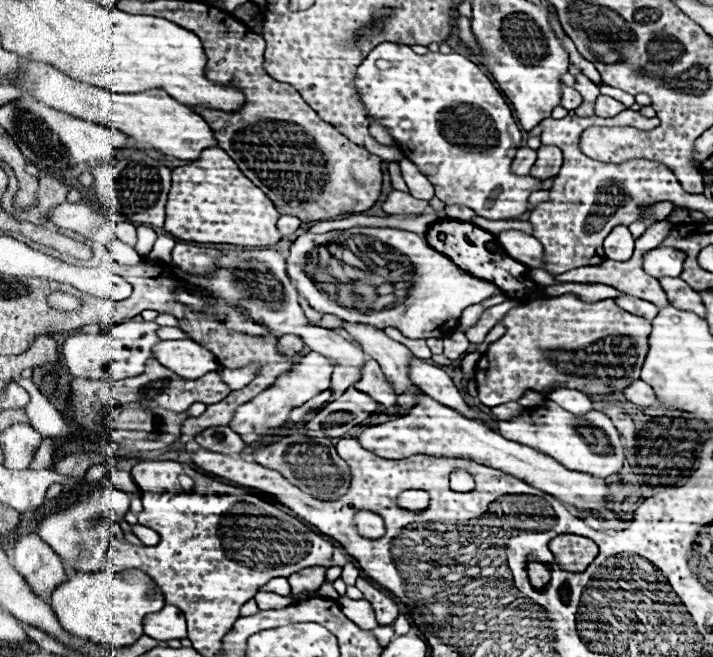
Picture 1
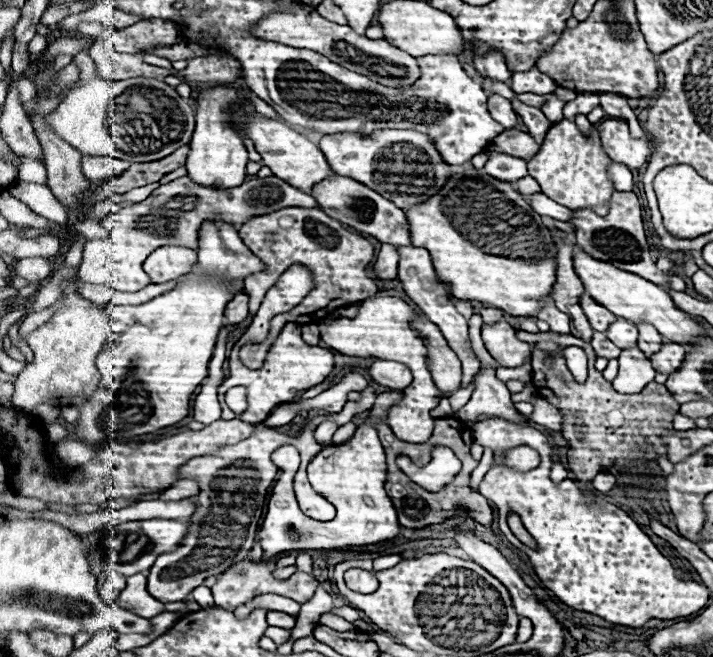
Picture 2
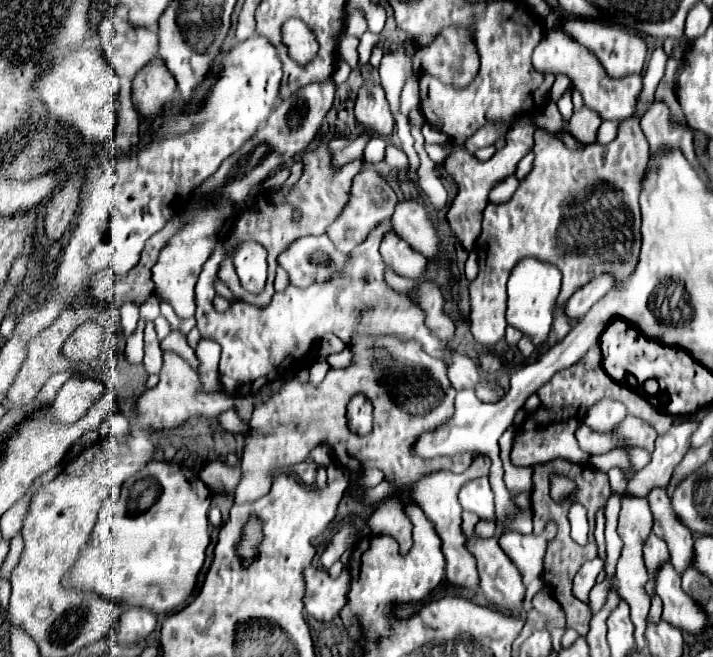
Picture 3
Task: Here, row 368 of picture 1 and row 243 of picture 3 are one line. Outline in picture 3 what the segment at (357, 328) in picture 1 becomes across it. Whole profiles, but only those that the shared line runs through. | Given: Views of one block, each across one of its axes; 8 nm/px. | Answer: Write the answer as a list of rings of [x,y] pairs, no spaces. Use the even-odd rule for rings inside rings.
[[[388,232],[382,240],[382,248],[380,254],[384,258],[384,262],[400,276],[418,280],[424,276],[426,268],[428,268],[428,260],[420,254],[414,252],[410,248],[410,244],[406,244],[396,232]]]

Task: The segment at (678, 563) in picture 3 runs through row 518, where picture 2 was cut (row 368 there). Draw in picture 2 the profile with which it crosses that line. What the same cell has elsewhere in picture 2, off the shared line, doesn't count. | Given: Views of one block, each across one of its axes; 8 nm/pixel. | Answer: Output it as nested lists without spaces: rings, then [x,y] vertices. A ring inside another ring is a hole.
[[[664,344],[660,352],[650,356],[650,360],[652,360],[652,366],[654,366],[654,370],[658,374],[670,376],[672,372],[676,372],[682,366],[684,356],[686,356],[684,346],[680,346],[680,344]]]

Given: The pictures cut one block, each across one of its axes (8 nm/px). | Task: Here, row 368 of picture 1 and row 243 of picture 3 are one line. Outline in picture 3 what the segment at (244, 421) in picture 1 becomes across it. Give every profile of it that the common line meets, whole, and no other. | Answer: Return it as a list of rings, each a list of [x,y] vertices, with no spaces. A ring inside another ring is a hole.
[[[306,236],[290,244],[277,261],[290,276],[292,286],[306,288],[338,272],[346,264],[346,254],[340,254],[328,236]]]

